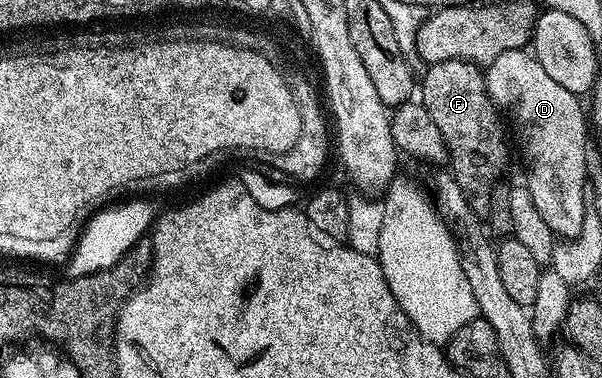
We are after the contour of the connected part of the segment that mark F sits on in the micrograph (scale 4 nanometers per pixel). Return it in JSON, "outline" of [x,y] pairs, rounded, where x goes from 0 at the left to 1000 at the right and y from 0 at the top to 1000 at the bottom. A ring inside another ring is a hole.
{"outline":[[[746,156],[709,175],[706,185],[708,201],[698,209],[698,270],[711,288],[711,310],[718,310],[724,341],[734,354],[746,429],[754,429],[752,460],[761,476],[761,492],[767,497],[776,529],[812,529],[816,505],[829,481],[834,336],[827,328],[829,296],[807,243],[802,190],[789,169],[769,156]]]}

